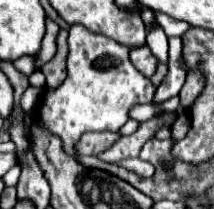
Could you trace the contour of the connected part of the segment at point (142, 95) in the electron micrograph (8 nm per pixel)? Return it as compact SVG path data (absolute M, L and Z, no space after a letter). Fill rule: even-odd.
M72 25L68 35L68 75L56 89L44 91L36 119L38 127L62 139L68 155L76 157L76 143L88 131L118 131L126 121L132 107L152 103L156 87L148 77L136 71L128 57L130 47L124 47L104 35L94 35L82 25Z

